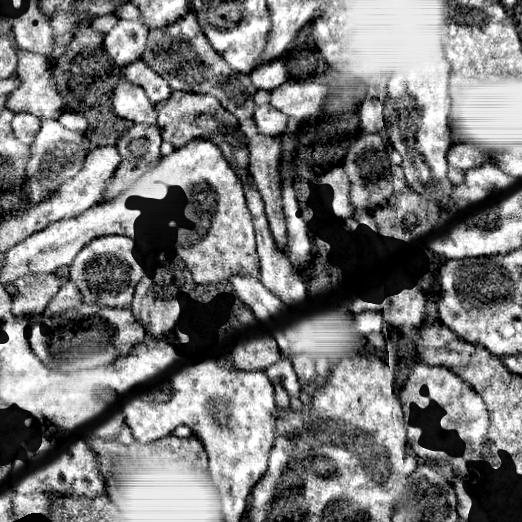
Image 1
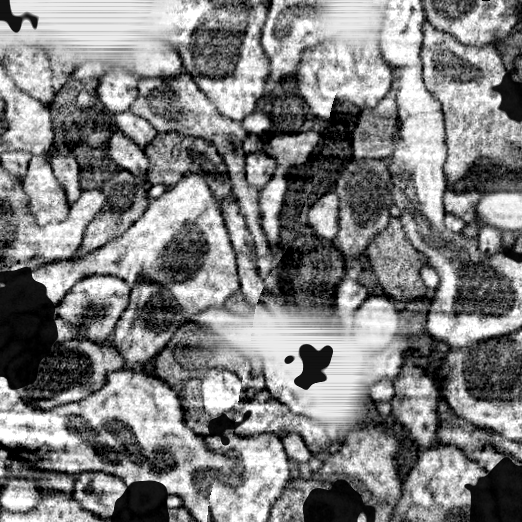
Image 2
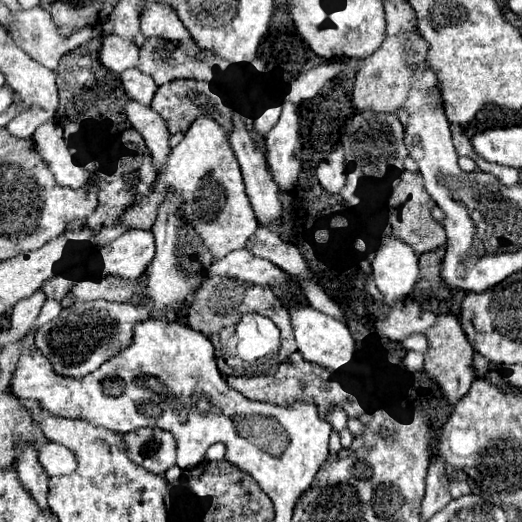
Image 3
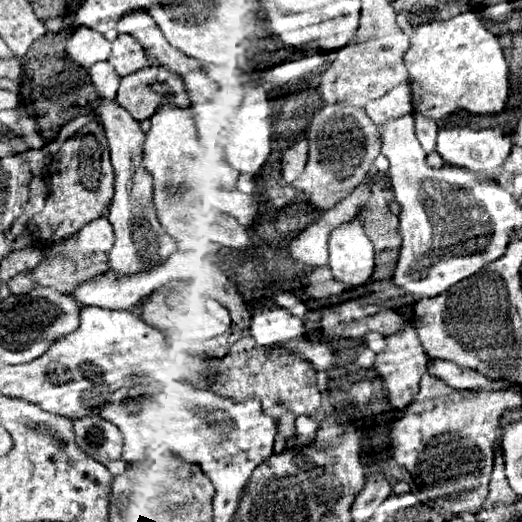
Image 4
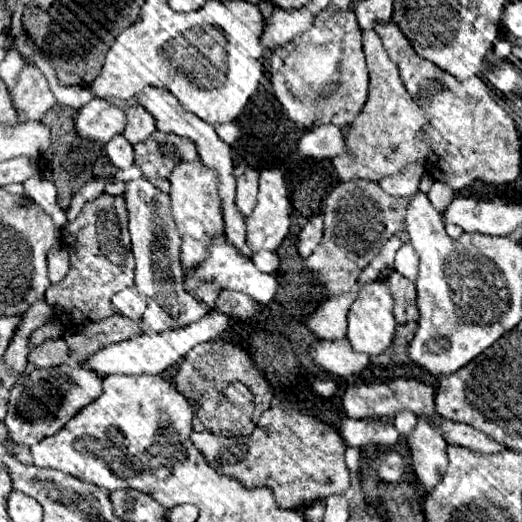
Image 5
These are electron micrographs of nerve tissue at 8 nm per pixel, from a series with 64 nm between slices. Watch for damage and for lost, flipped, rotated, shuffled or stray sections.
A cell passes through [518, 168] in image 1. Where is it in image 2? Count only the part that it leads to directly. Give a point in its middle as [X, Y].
[514, 211]

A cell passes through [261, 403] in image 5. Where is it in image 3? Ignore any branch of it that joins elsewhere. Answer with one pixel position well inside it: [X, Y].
[221, 303]

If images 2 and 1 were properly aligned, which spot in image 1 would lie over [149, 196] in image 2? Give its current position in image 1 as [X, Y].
[159, 151]

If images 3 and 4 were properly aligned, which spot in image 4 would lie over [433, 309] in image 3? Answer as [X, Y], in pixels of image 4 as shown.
[389, 305]

